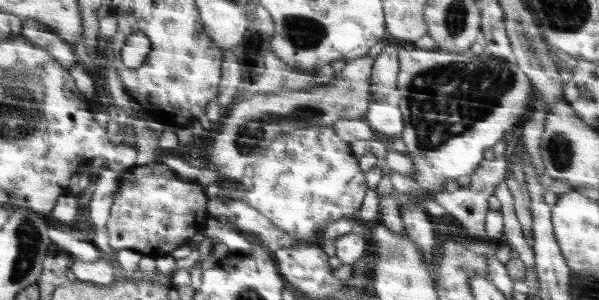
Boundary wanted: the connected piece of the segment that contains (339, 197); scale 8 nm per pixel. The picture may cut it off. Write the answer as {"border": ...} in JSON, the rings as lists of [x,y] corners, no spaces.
{"border":[[[331,125],[285,132],[266,154],[253,163],[252,188],[241,196],[283,232],[309,240],[336,220],[357,215],[367,190],[365,178],[351,146]]]}

